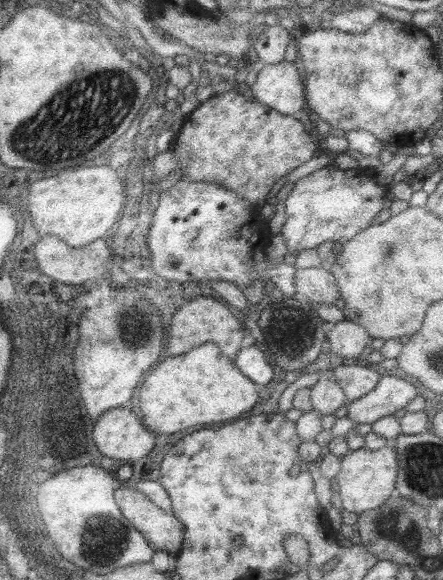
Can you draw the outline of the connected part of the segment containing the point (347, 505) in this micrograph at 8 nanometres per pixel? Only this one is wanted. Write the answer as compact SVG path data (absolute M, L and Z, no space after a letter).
M391 444L377 450L364 447L348 451L340 457L339 470L333 478L343 511L356 515L383 506L386 499L395 491L397 472L396 454Z

